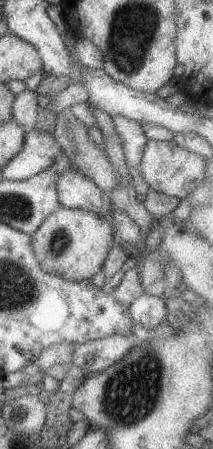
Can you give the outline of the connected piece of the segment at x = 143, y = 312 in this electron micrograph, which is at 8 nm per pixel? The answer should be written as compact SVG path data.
M144 293L130 306L130 316L134 324L155 329L167 318L167 304L163 297Z

